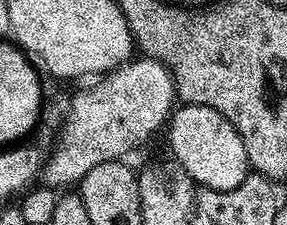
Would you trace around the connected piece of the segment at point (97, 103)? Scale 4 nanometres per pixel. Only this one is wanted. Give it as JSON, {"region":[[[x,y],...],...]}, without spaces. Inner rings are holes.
{"region":[[[133,58],[115,71],[101,74],[93,83],[93,87],[78,92],[68,107],[56,152],[49,157],[48,168],[42,171],[45,184],[57,188],[67,183],[76,185],[94,165],[123,160],[128,157],[124,155],[142,146],[171,114],[175,87],[168,71],[156,59]]]}

